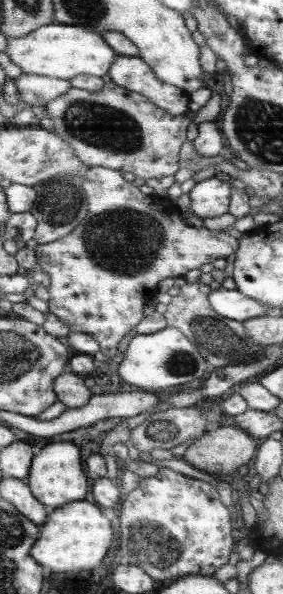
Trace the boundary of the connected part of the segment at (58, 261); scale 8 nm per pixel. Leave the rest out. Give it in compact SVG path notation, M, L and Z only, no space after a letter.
M91 167L83 179L90 206L87 217L70 235L47 244L37 244L34 248L39 266L51 282L48 311L57 316L71 332L95 337L106 357L116 357L128 336L145 318L146 305L158 293L160 281L166 277L183 277L192 269L200 269L204 263L232 255L239 247L239 240L226 231L188 225L184 213L174 203L166 198L144 195L133 182L126 181L120 171Z

